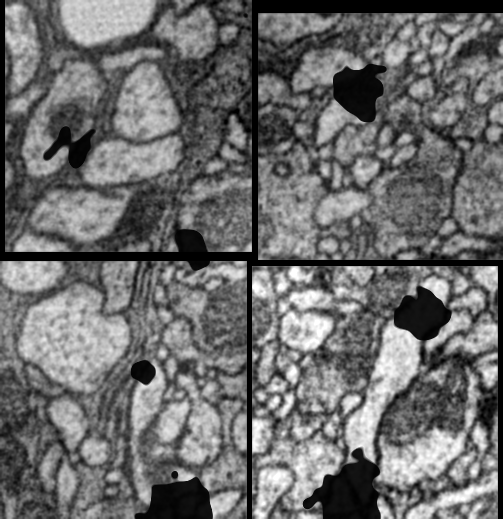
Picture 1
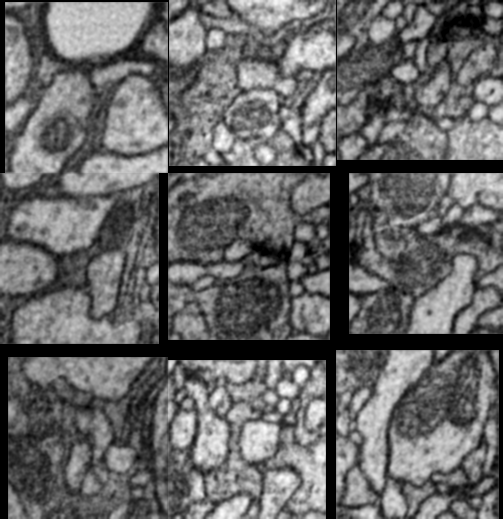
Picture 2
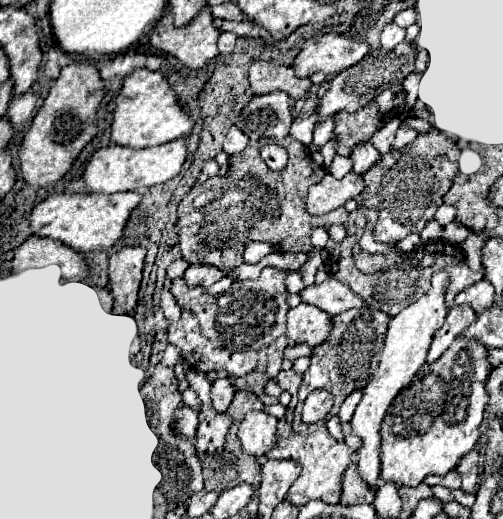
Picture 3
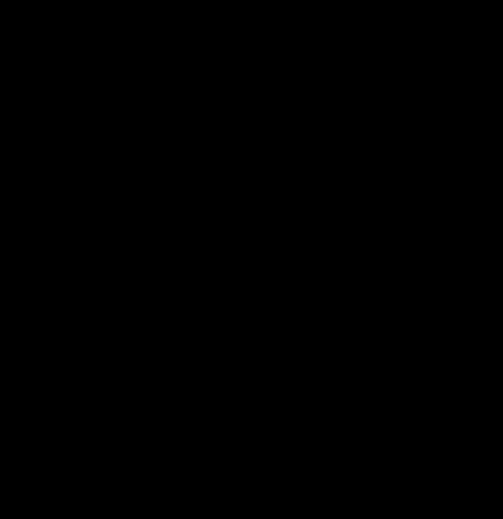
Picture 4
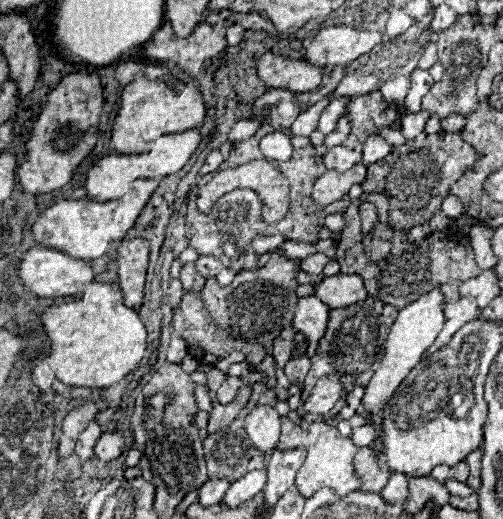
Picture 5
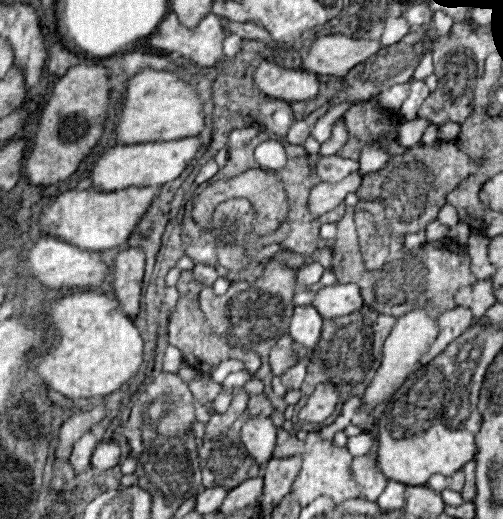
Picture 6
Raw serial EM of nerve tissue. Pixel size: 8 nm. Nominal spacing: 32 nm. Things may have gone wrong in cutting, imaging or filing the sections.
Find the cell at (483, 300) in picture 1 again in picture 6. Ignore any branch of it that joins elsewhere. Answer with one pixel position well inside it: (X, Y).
(478, 298)

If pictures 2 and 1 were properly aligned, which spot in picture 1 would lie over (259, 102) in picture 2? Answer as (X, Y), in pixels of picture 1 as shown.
(275, 118)

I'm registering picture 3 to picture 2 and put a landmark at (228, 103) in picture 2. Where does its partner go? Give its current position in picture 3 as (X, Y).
(238, 106)

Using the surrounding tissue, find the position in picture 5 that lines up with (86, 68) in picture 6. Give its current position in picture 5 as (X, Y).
(81, 77)

